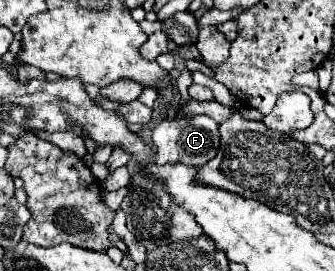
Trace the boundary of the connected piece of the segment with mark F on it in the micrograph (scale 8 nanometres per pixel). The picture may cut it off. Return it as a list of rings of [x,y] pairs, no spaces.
[[[197,115],[197,117],[183,117],[183,119],[165,119],[153,129],[153,145],[155,145],[155,163],[157,165],[167,165],[167,163],[177,163],[181,161],[183,165],[189,165],[193,169],[203,167],[209,159],[217,155],[219,149],[219,127],[217,123],[207,117],[207,115]]]

